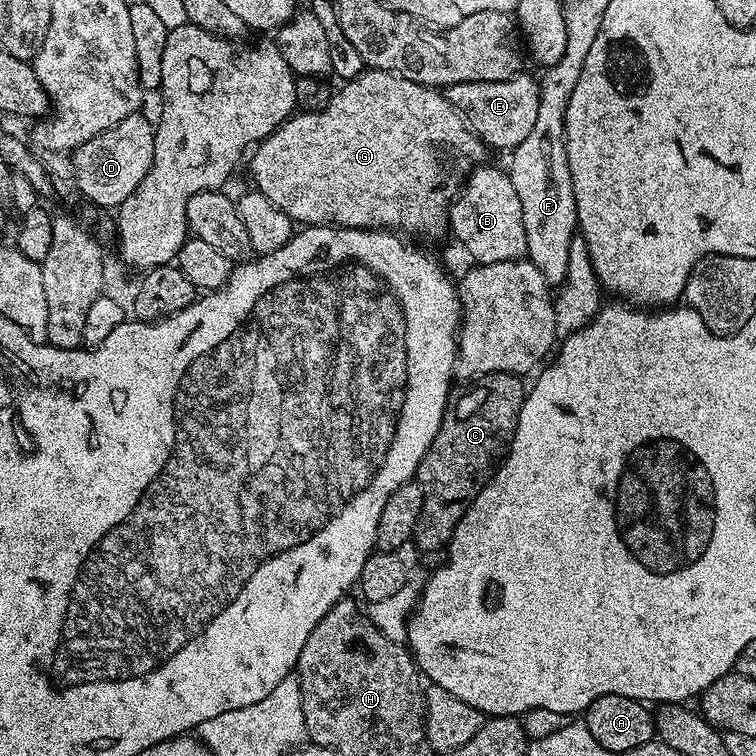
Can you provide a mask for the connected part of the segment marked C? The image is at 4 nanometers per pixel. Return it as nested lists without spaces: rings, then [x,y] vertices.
[[[491,372],[479,377],[460,397],[453,399],[444,412],[438,434],[434,442],[426,450],[422,462],[418,466],[414,480],[422,486],[424,501],[420,517],[416,523],[416,529],[412,535],[417,548],[421,553],[436,552],[447,549],[450,538],[468,507],[474,502],[474,498],[488,484],[501,460],[504,459],[508,445],[518,422],[520,406],[526,395],[526,384],[515,372]]]

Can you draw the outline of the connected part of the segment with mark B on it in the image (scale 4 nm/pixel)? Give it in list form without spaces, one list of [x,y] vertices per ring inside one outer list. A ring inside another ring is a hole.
[[[477,166],[468,173],[461,189],[456,193],[455,200],[452,201],[451,208],[448,209],[448,224],[451,235],[456,235],[460,239],[460,244],[473,256],[476,264],[493,264],[494,262],[510,262],[519,260],[526,253],[526,228],[522,226],[522,206],[518,203],[518,193],[514,191],[514,182],[509,178],[507,171],[501,168],[488,168],[489,166]]]

